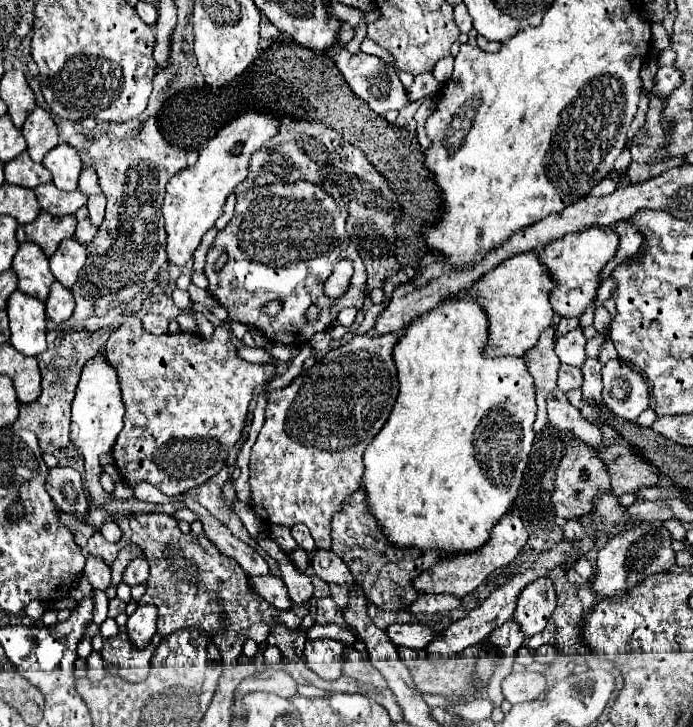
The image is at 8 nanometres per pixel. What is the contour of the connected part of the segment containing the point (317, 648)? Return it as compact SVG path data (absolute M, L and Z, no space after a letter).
M313 640L305 644L303 650L303 658L305 664L317 672L323 680L327 682L335 682L343 676L341 666L343 666L343 654L345 654L345 644L339 640Z

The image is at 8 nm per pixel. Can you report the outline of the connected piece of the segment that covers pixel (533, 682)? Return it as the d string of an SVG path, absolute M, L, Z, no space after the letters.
M511 672L503 680L503 696L511 704L535 700L545 690L545 676L539 672Z

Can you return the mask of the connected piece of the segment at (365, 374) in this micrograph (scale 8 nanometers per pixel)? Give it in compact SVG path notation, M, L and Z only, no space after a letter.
M397 334L355 336L351 342L329 350L309 370L303 370L291 386L275 390L267 398L265 424L251 450L251 498L253 510L265 524L283 524L287 528L305 524L315 538L317 548L331 550L331 520L345 498L361 486L363 452L367 442L385 426L399 390L397 370L393 364L393 346Z

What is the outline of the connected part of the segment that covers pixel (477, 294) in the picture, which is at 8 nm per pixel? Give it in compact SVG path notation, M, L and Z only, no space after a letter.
M529 250L507 258L479 278L479 282L467 292L473 296L489 316L489 346L485 354L495 356L523 356L529 348L533 348L539 336L553 324L555 312L549 308L549 294L557 286L557 282L549 276L549 270L543 270L543 262L539 260L539 250Z

